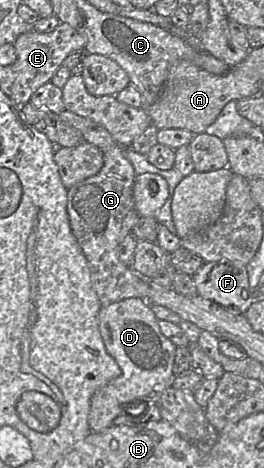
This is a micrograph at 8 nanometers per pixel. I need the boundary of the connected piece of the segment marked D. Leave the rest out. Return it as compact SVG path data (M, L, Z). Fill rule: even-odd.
M127 298L101 307L99 311L100 334L107 352L120 367L121 374L91 398L88 425L94 432L114 425L114 420L124 414L124 405L134 400L143 400L148 404L154 402L172 384L177 347L161 333L159 320L151 305L157 304L149 304L141 298Z

